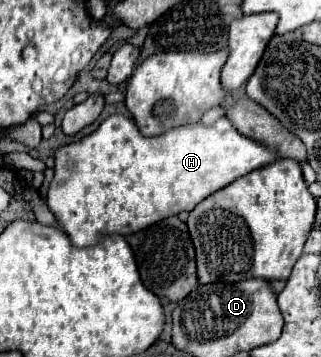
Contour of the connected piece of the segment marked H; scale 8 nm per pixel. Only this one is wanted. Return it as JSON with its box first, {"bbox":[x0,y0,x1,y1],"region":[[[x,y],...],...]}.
{"bbox":[48,113,278,247],"region":[[[114,113],[104,119],[94,133],[54,151],[54,179],[48,189],[48,207],[70,237],[72,245],[90,247],[108,233],[132,235],[134,231],[146,229],[170,215],[192,211],[208,195],[276,159],[278,155],[274,151],[270,153],[264,145],[238,133],[228,119],[220,119],[212,127],[202,123],[184,125],[156,137],[144,137],[130,117]]]}

